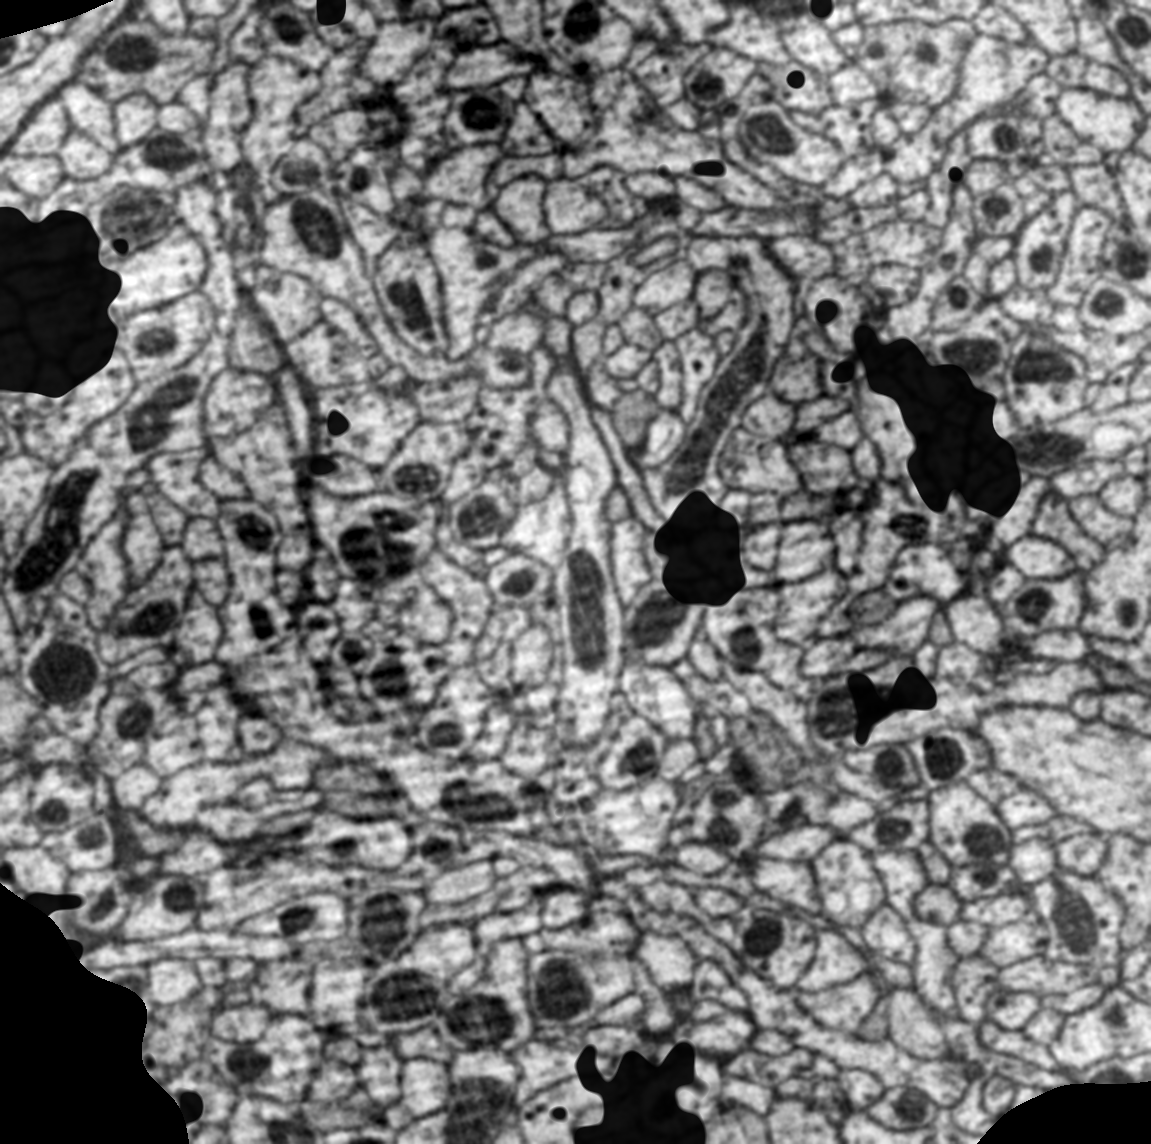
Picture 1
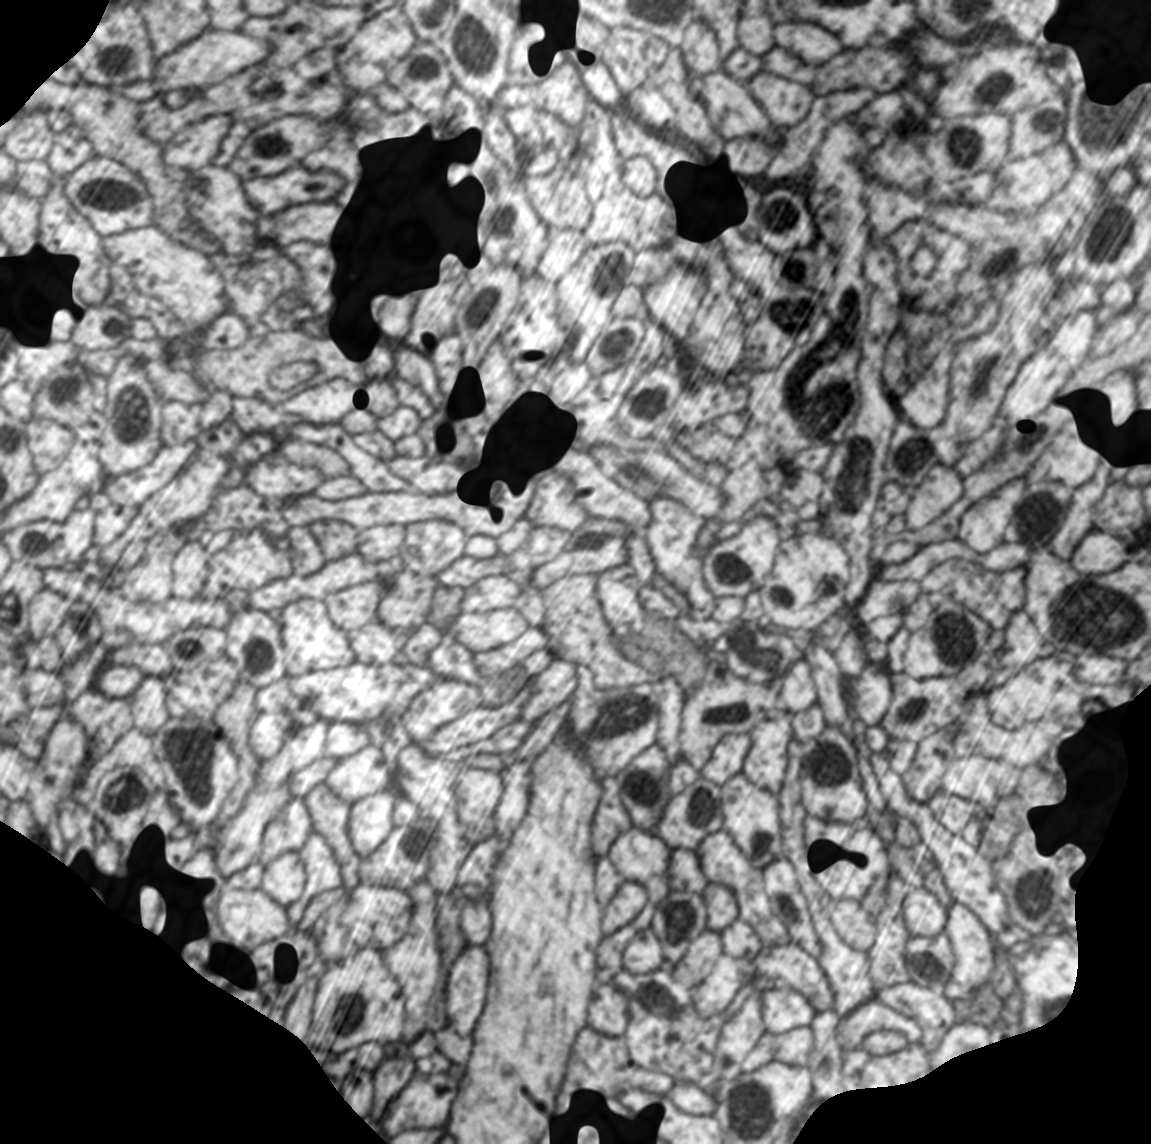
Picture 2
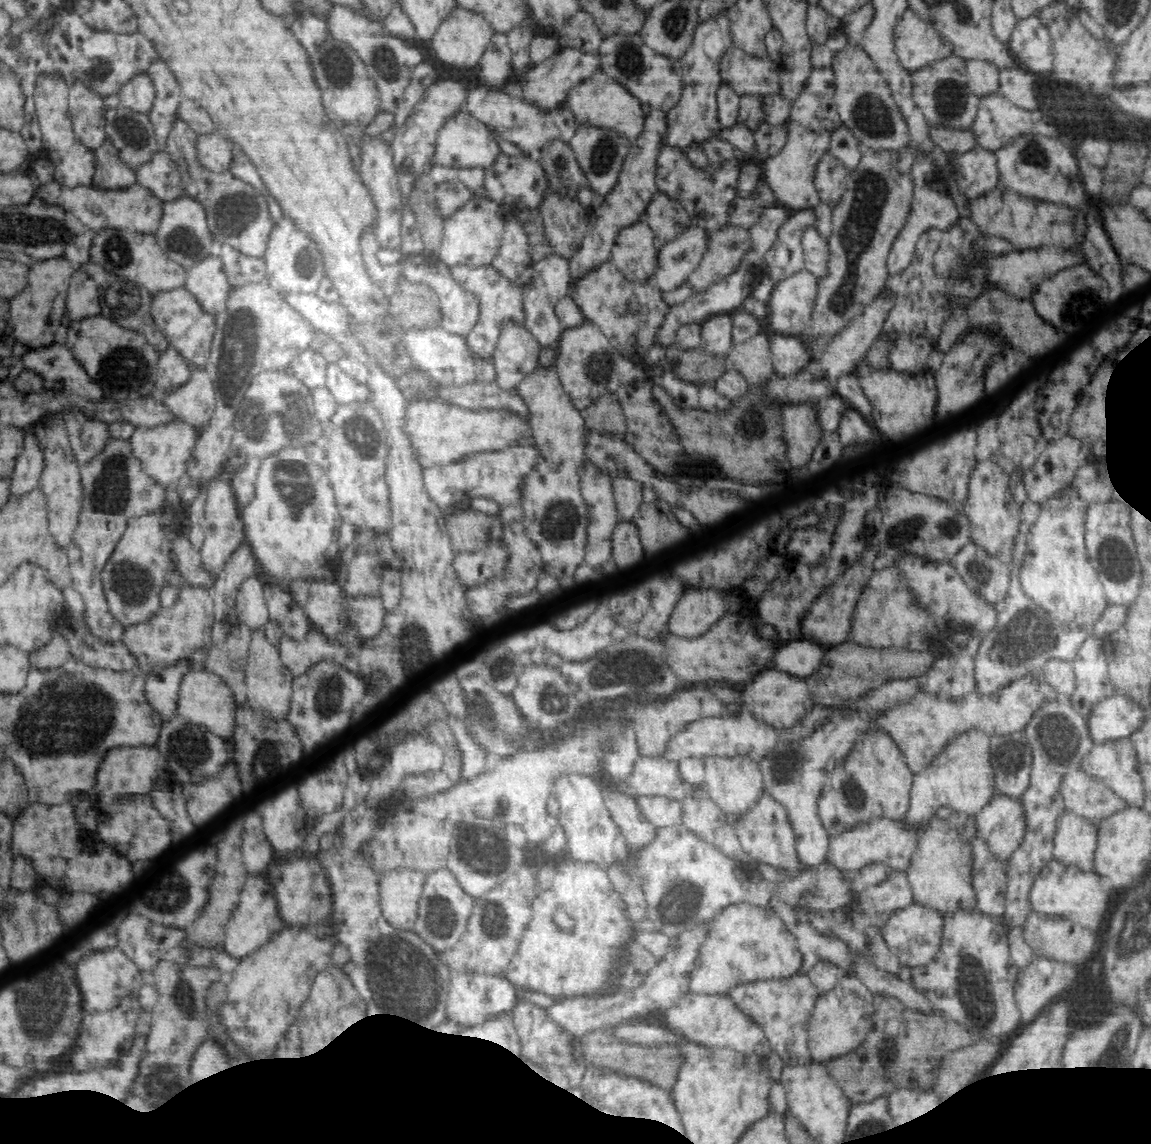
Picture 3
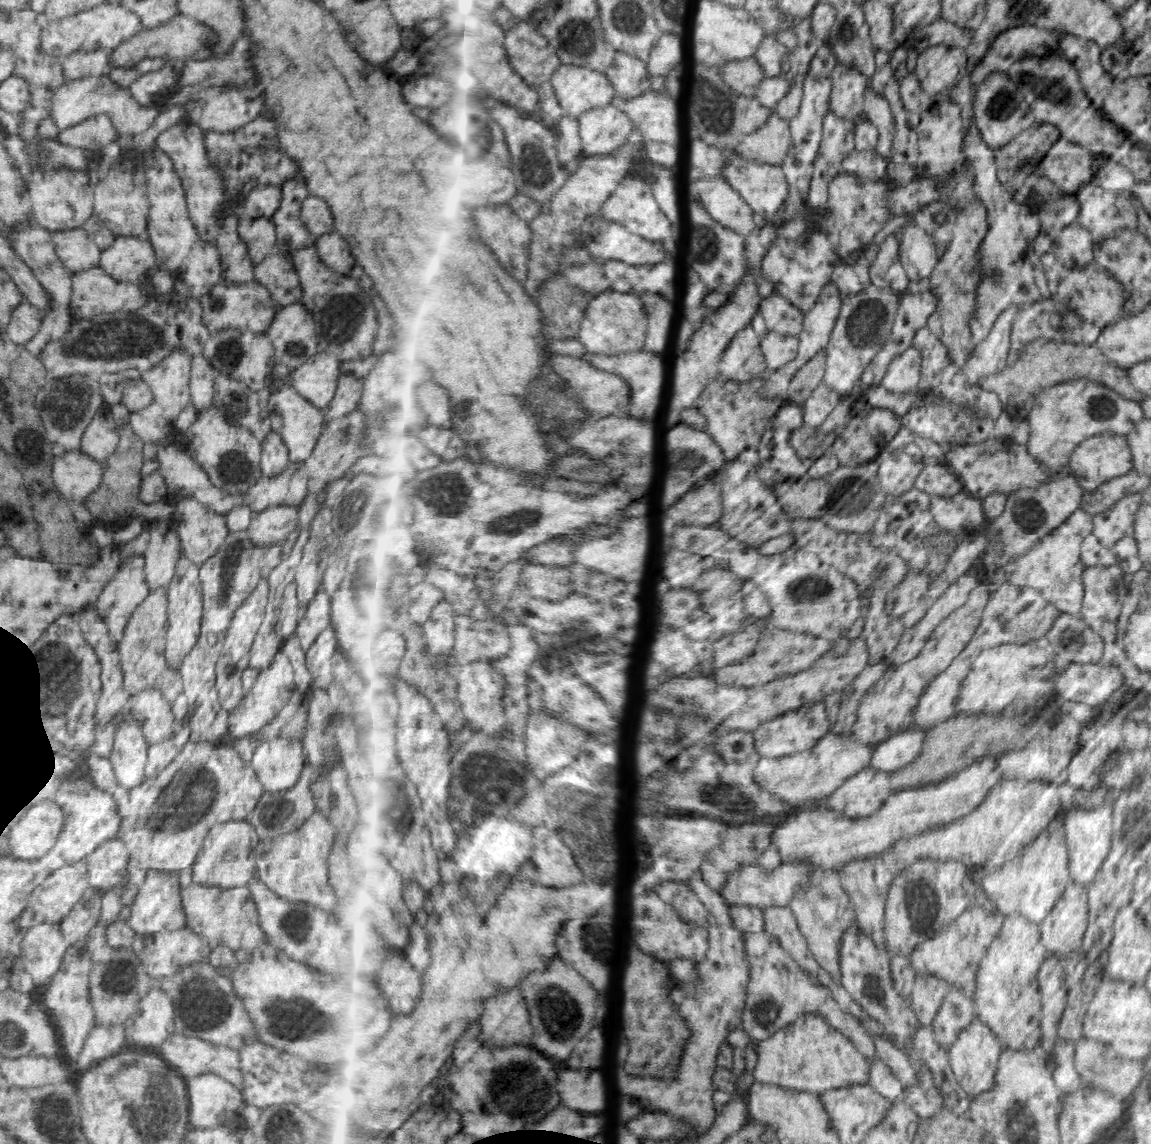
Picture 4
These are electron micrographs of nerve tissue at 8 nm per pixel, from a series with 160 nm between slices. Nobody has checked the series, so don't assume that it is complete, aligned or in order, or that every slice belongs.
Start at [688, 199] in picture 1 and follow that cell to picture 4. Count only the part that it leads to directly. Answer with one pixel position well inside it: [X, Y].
[918, 252]

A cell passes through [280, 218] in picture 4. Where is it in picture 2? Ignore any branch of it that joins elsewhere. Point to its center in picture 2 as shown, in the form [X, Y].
[609, 951]

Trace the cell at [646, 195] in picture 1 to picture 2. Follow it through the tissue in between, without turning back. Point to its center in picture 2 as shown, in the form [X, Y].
[229, 332]

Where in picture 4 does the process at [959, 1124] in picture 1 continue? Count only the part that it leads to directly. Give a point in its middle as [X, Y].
[34, 245]

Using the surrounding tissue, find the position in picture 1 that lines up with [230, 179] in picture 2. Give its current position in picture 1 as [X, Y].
[520, 100]

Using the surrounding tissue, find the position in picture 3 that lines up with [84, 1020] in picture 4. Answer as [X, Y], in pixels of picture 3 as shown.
[5, 956]

